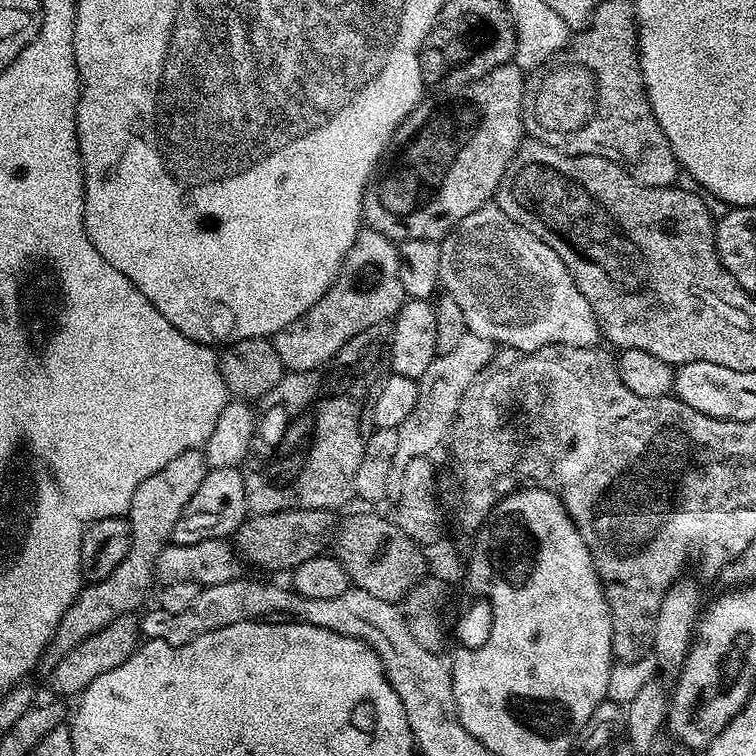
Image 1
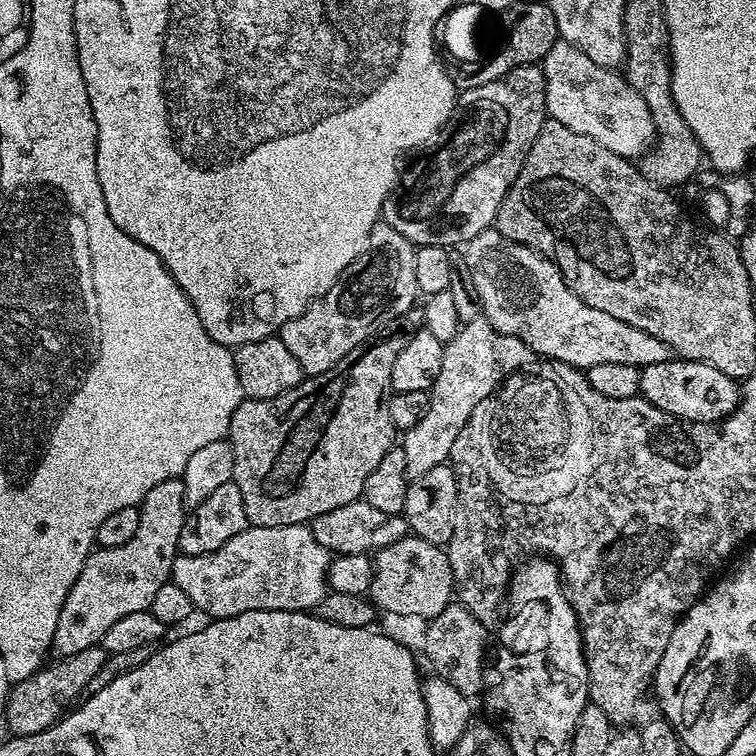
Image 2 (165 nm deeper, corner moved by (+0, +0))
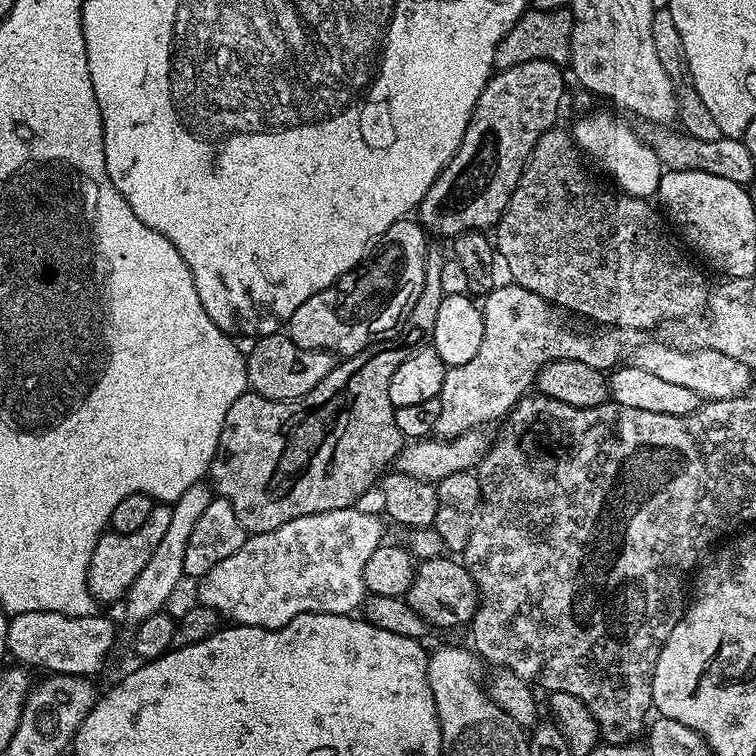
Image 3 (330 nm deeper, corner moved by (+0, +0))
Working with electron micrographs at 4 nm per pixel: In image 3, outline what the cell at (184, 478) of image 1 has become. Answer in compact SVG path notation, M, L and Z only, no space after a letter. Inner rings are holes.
M160 502L155 505L146 518L145 524L138 530L130 534L121 532L105 531L102 542L94 546L94 554L90 558L88 567L88 589L90 594L101 605L112 604L123 601L124 595L130 590L134 578L142 574L142 566L150 562L150 554L158 550L158 542L162 542L162 537L166 534L166 529L170 526L171 507L167 503Z

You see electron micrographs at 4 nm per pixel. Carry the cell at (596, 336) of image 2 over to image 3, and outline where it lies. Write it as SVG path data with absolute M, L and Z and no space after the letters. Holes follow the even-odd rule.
M652 340L641 350L638 364L665 382L674 382L677 386L686 386L686 390L694 390L694 394L698 394L704 402L729 400L747 392L754 384L753 369L738 362L738 358L730 358L730 354L722 354L707 346L696 348L693 352L683 352L680 348L671 348L668 344Z

